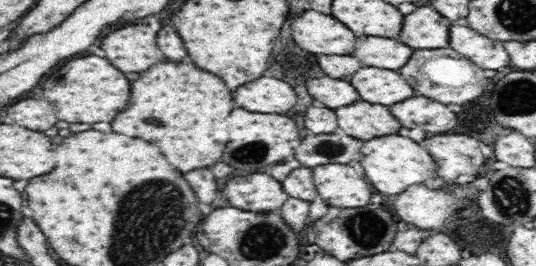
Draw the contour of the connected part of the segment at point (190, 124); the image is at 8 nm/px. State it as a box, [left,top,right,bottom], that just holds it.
[113,60,235,172]

